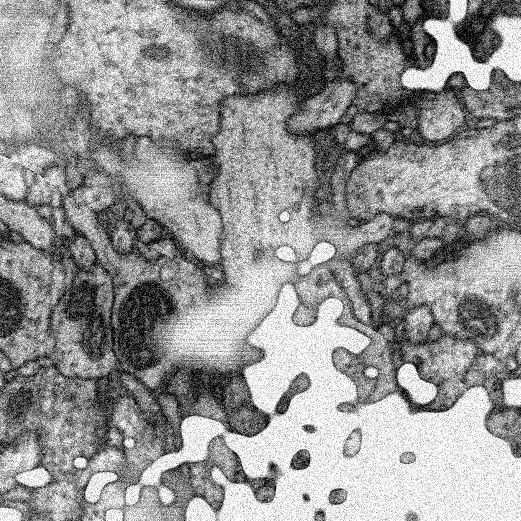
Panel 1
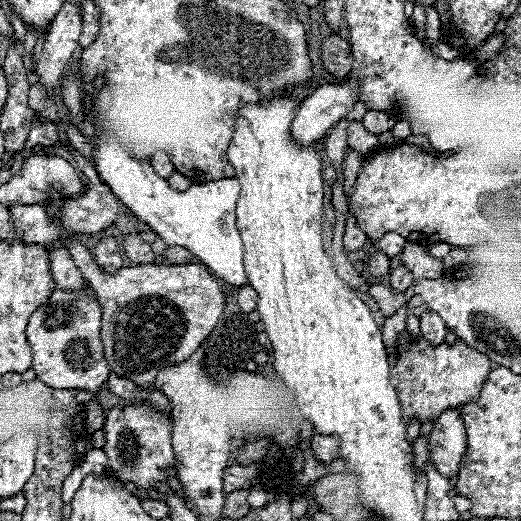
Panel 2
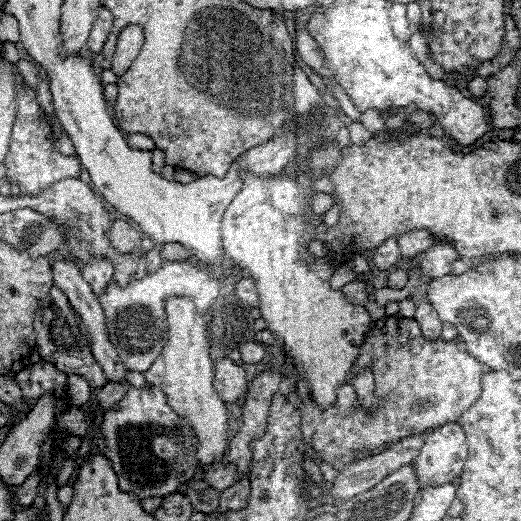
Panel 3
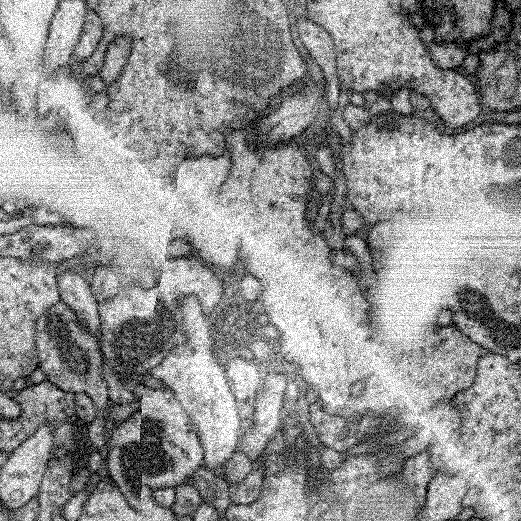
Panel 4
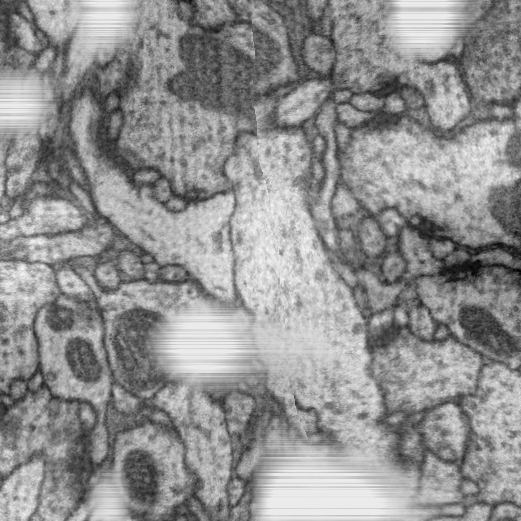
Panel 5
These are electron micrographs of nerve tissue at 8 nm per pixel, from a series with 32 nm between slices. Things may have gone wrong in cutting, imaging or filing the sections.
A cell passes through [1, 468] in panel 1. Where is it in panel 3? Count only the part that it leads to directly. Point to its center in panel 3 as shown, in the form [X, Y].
[18, 457]

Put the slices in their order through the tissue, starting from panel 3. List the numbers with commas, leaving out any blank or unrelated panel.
3, 4, 5, 2, 1

